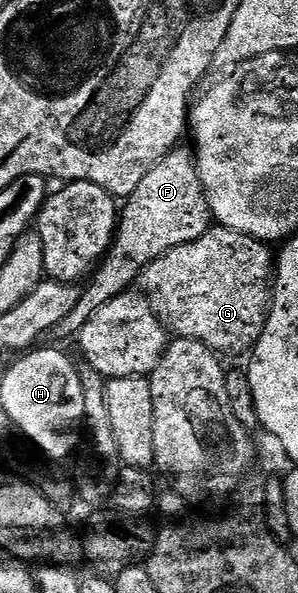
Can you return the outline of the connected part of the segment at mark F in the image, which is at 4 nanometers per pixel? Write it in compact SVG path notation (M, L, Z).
M184 148L171 149L157 165L150 167L150 171L146 171L146 179L142 179L142 183L138 183L138 187L134 187L134 191L123 202L118 213L116 236L112 239L112 246L109 247L104 260L91 274L90 280L81 288L80 301L74 307L74 311L70 311L70 315L66 315L62 323L58 323L54 330L55 336L75 338L80 329L86 327L90 315L95 315L101 307L106 307L110 299L129 292L139 282L141 271L150 263L154 263L154 259L166 255L166 251L174 251L174 247L194 243L194 239L206 235L209 229L213 228L214 218L208 206L208 196L204 194L200 182L200 173L196 170L193 150Z

